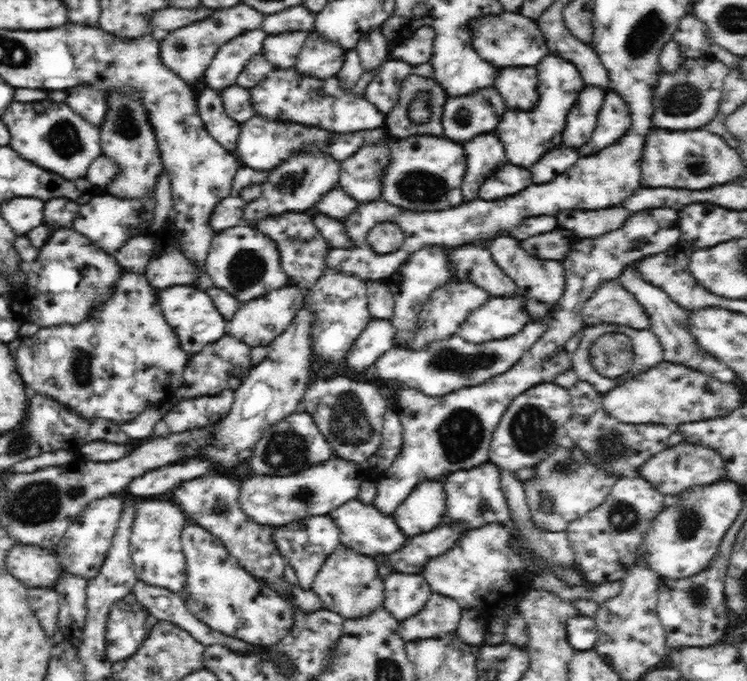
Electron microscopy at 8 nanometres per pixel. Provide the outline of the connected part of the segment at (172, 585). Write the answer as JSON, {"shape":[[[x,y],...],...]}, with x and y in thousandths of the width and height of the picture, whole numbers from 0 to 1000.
{"shape":[[[179,737],[179,758],[174,771],[175,821],[182,834],[185,852],[198,858],[213,859],[228,869],[241,871],[249,852],[249,821],[245,812],[244,781],[252,771],[249,752],[238,739],[212,737]]]}

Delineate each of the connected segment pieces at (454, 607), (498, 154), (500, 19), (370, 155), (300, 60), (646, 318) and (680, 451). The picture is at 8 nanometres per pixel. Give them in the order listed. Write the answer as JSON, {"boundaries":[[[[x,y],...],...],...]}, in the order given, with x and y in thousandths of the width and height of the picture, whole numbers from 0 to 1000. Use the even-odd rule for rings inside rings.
{"boundaries":[[[[580,869],[562,899],[534,913],[531,928],[542,943],[592,937],[613,922],[618,897],[612,881]]],[[[661,194],[636,200],[618,213],[625,228],[625,253],[618,270],[620,297],[629,297],[640,291],[643,270],[680,238],[673,207]]],[[[675,16],[675,23],[664,23],[664,29],[653,29],[653,35],[643,35],[643,53],[637,53],[637,65],[643,65],[643,76],[659,88],[659,95],[669,100],[716,98],[735,79],[731,53],[719,31],[680,16]]],[[[518,195],[509,209],[490,209],[477,226],[458,236],[452,275],[482,298],[510,294],[510,261],[527,207],[531,204]]],[[[420,44],[412,46],[407,68],[398,82],[395,98],[400,106],[420,113],[450,112],[463,87],[463,70],[452,60],[439,57]]],[[[829,408],[814,411],[787,438],[779,452],[784,479],[822,476],[850,485],[871,482],[871,464],[851,438],[835,423]]],[[[908,652],[878,667],[862,687],[857,687],[855,699],[865,700],[878,718],[889,727],[908,727],[920,717],[932,712],[949,712],[959,709],[964,702],[972,702],[971,678],[956,659],[933,652]]]]}

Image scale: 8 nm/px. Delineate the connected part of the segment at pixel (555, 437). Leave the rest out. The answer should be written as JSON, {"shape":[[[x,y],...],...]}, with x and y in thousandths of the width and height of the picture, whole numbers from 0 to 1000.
{"shape":[[[724,559],[693,577],[681,590],[660,636],[653,661],[656,678],[687,693],[696,687],[715,687],[728,678],[744,656],[758,649],[756,624],[766,612],[763,584],[760,571],[739,559]]]}

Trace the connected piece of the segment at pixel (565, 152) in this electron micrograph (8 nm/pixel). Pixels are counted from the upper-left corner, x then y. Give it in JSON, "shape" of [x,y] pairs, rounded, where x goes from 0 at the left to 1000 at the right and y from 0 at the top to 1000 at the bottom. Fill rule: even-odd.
{"shape":[[[747,217],[747,220],[736,220],[726,235],[720,235],[710,253],[712,253],[712,267],[715,270],[731,270],[736,264],[742,264],[747,256],[752,256],[760,244],[766,244],[776,226],[774,220],[766,217]]]}

